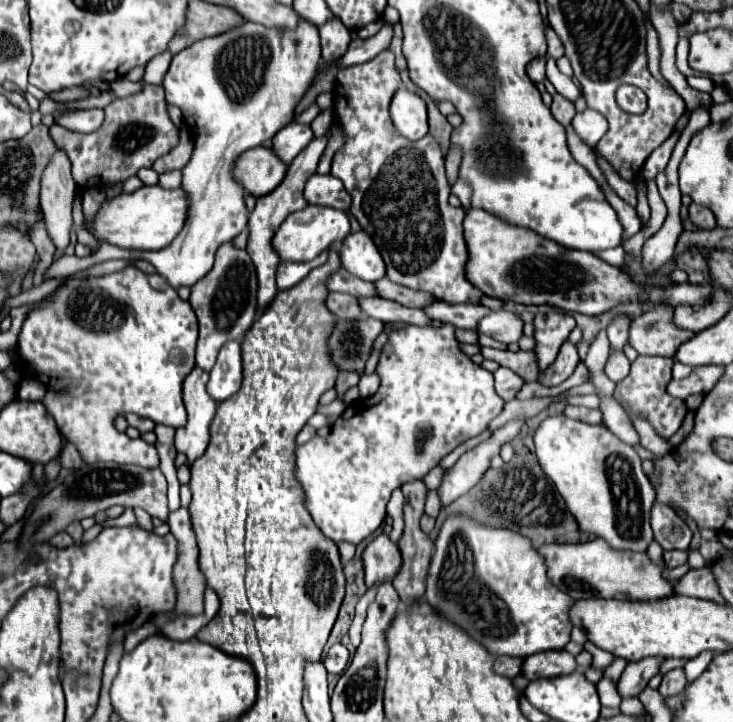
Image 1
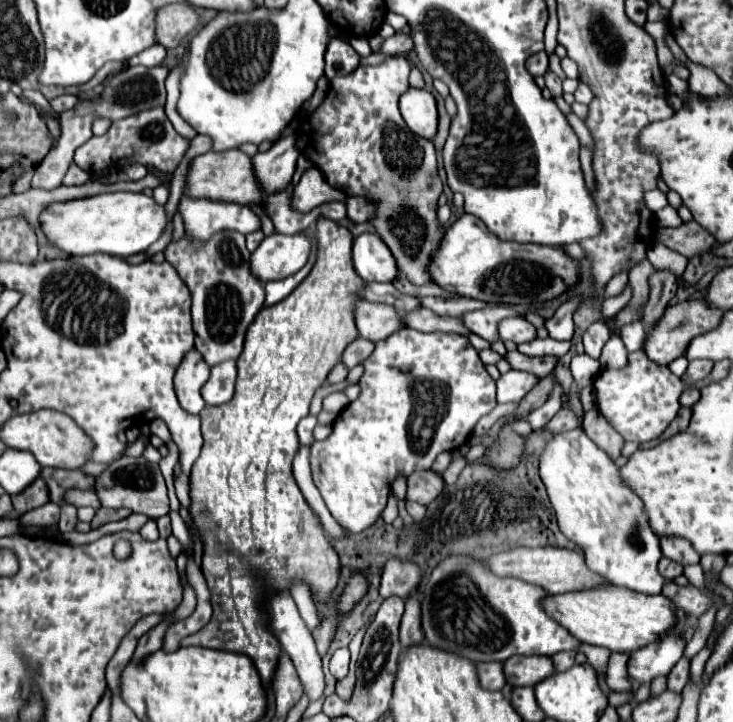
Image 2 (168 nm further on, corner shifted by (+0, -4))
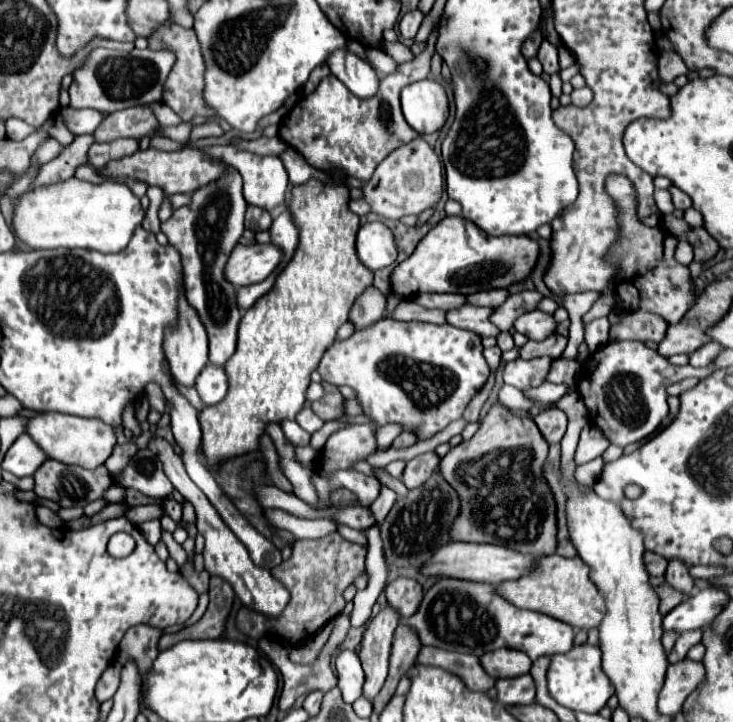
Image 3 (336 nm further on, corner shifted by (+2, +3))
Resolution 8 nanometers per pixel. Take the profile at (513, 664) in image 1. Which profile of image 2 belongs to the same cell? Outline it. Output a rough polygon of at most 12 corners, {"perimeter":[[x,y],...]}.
{"perimeter":[[476,663],[482,689],[506,685],[502,663]]}

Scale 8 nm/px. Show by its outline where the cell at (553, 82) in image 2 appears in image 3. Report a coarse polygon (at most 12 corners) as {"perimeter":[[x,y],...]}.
{"perimeter":[[548,40],[538,50],[538,60],[550,76],[560,70],[558,52]]}

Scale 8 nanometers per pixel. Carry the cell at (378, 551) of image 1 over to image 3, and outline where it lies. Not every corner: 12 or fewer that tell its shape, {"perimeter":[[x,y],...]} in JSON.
{"perimeter":[[398,576],[386,586],[388,602],[404,618],[418,610],[422,586]]}

